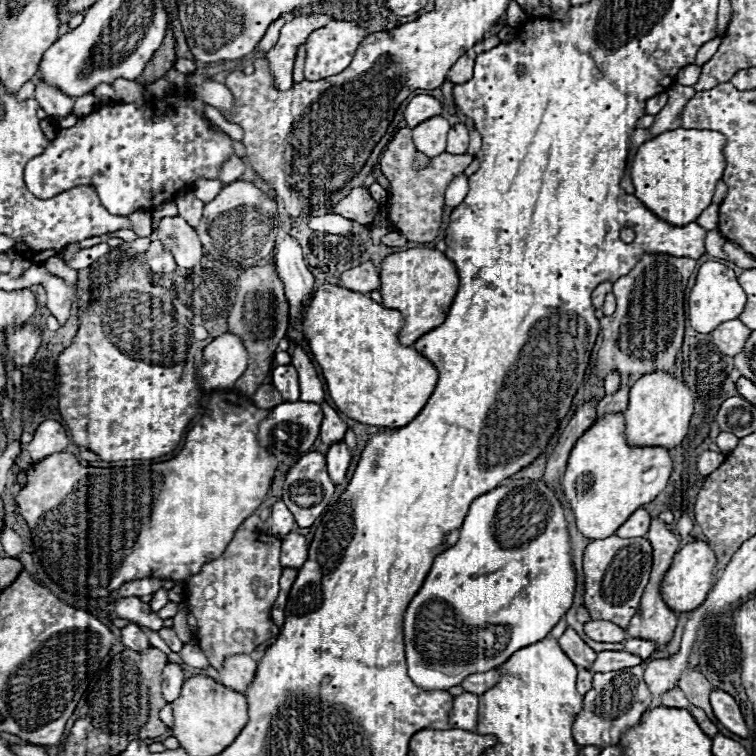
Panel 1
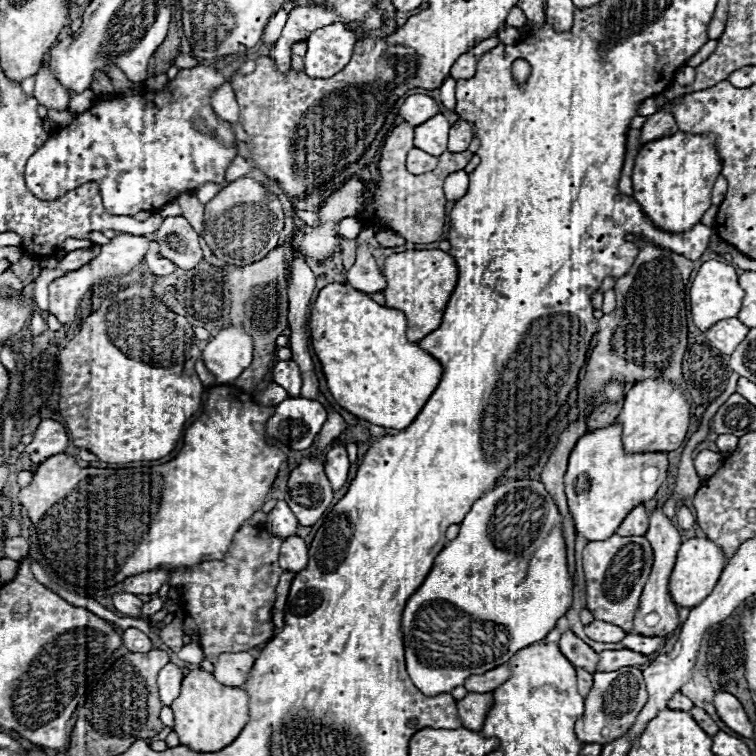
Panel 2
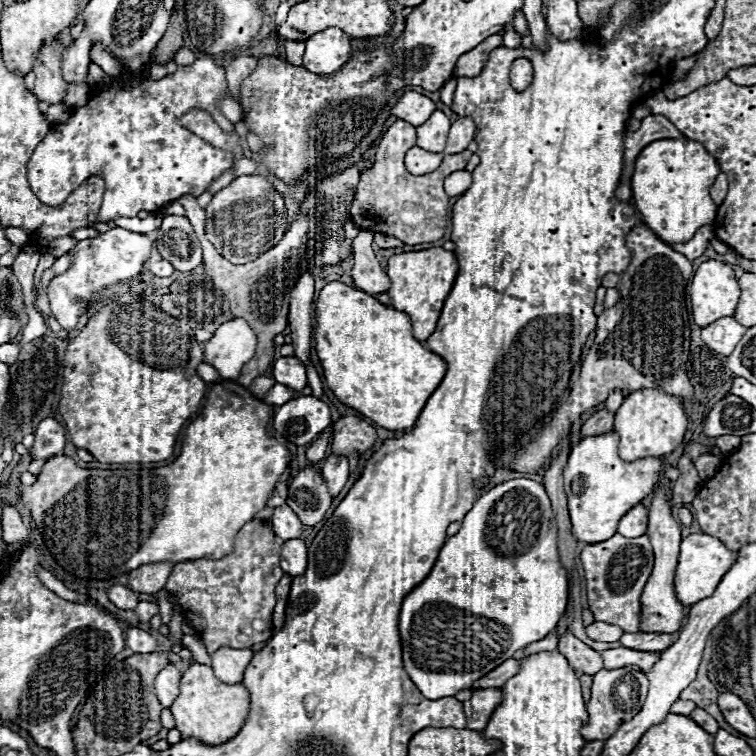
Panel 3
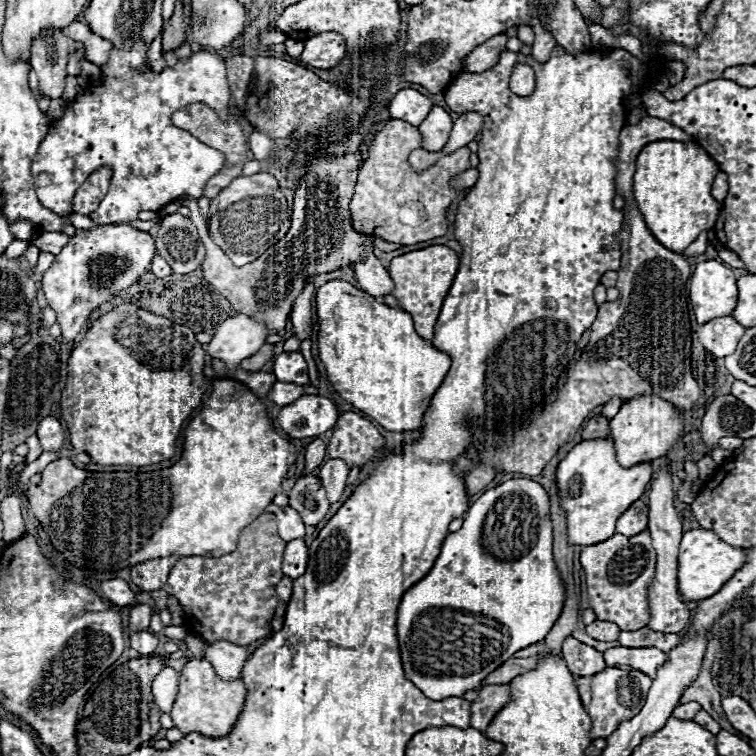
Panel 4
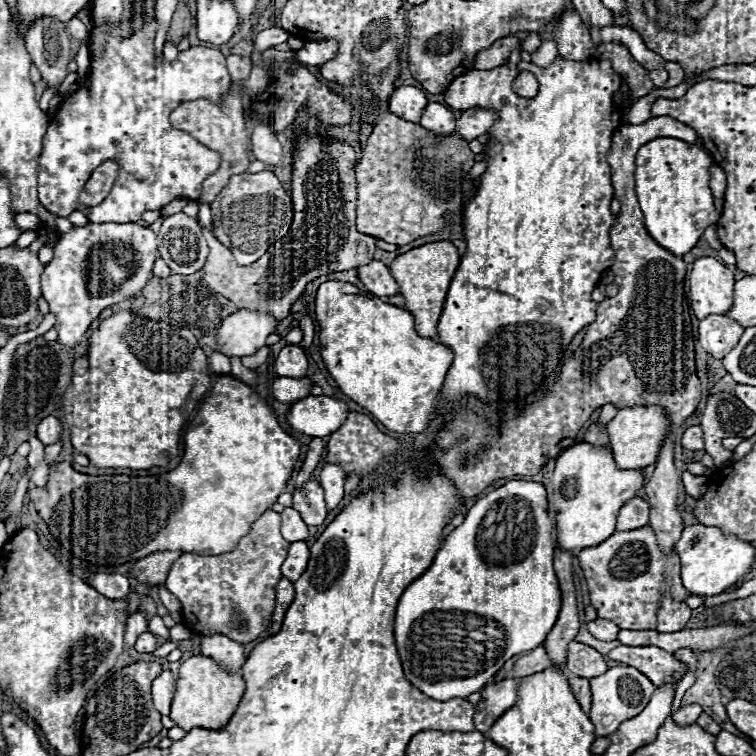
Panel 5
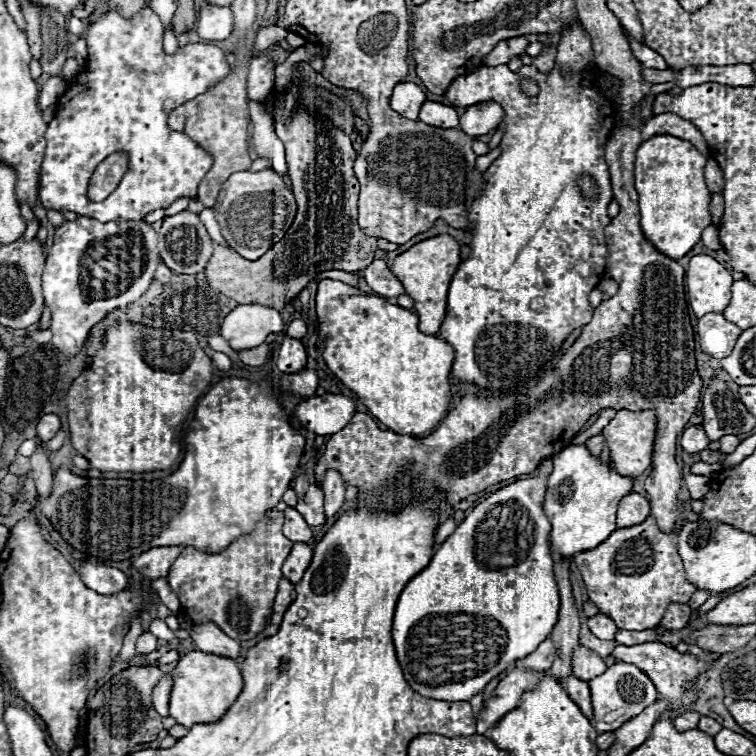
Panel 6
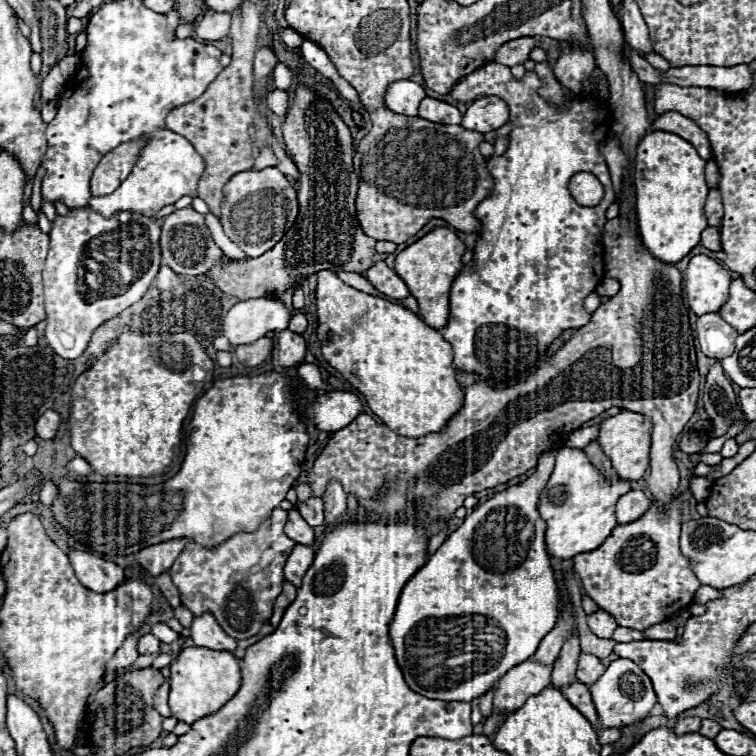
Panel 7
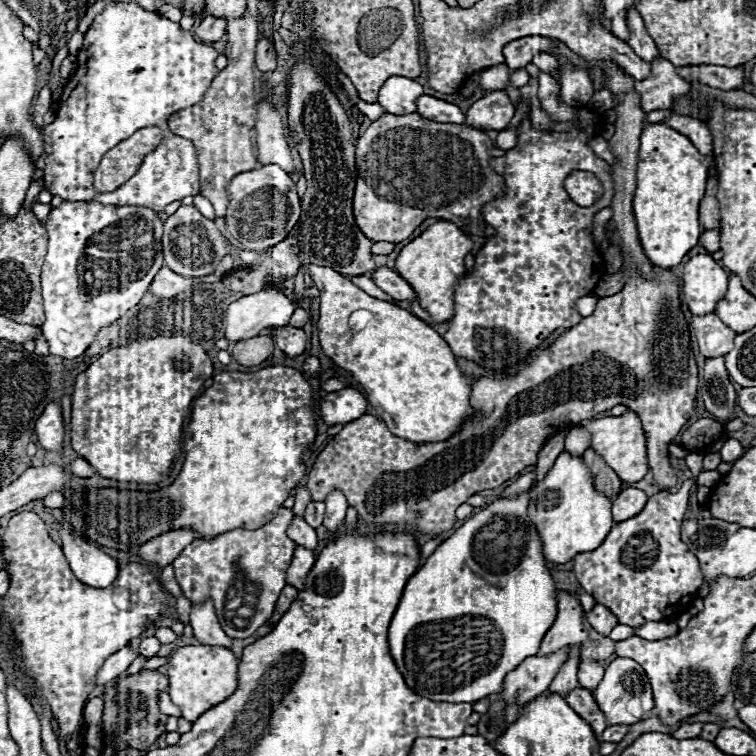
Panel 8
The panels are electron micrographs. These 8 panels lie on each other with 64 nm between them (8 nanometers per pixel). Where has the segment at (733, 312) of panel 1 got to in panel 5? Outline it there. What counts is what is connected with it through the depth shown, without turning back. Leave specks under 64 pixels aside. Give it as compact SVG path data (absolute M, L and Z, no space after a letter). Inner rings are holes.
M700 258L694 262L688 284L690 302L698 320L708 314L726 314L734 302L734 274L716 258Z

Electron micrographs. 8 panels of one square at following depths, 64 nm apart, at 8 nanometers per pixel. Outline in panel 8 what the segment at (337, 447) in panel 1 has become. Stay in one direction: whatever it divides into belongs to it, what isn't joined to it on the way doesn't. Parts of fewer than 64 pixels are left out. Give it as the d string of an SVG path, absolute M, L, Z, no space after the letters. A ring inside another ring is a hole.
M332 490L324 502L326 502L324 526L326 526L326 530L336 532L342 526L344 516L346 516L346 508L348 508L346 498L344 498L344 494L340 494L340 490Z

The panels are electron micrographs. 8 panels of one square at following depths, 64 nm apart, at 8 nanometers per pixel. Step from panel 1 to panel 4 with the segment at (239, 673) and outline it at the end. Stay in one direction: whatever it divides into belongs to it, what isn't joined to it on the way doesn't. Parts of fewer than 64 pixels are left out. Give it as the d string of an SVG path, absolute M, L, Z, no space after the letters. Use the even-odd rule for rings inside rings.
M226 640L214 642L206 648L206 660L212 662L216 674L224 680L236 680L242 674L244 662L250 658L250 652L244 646L230 644Z

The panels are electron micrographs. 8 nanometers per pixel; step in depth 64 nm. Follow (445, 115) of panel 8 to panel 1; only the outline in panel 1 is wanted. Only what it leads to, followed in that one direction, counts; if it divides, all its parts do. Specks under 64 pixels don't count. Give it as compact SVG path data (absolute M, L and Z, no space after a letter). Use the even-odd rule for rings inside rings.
M434 116L434 118L428 118L426 122L422 122L420 126L416 126L412 130L412 138L420 152L434 158L444 152L448 130L450 130L450 122L442 116Z

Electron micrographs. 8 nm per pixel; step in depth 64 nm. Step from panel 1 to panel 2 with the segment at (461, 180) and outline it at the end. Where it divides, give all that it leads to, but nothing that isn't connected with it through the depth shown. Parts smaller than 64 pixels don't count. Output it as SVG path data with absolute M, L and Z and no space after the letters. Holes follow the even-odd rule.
M464 170L454 172L454 174L450 174L446 178L446 182L444 182L444 194L446 194L448 202L460 200L466 192L468 192L468 174Z

